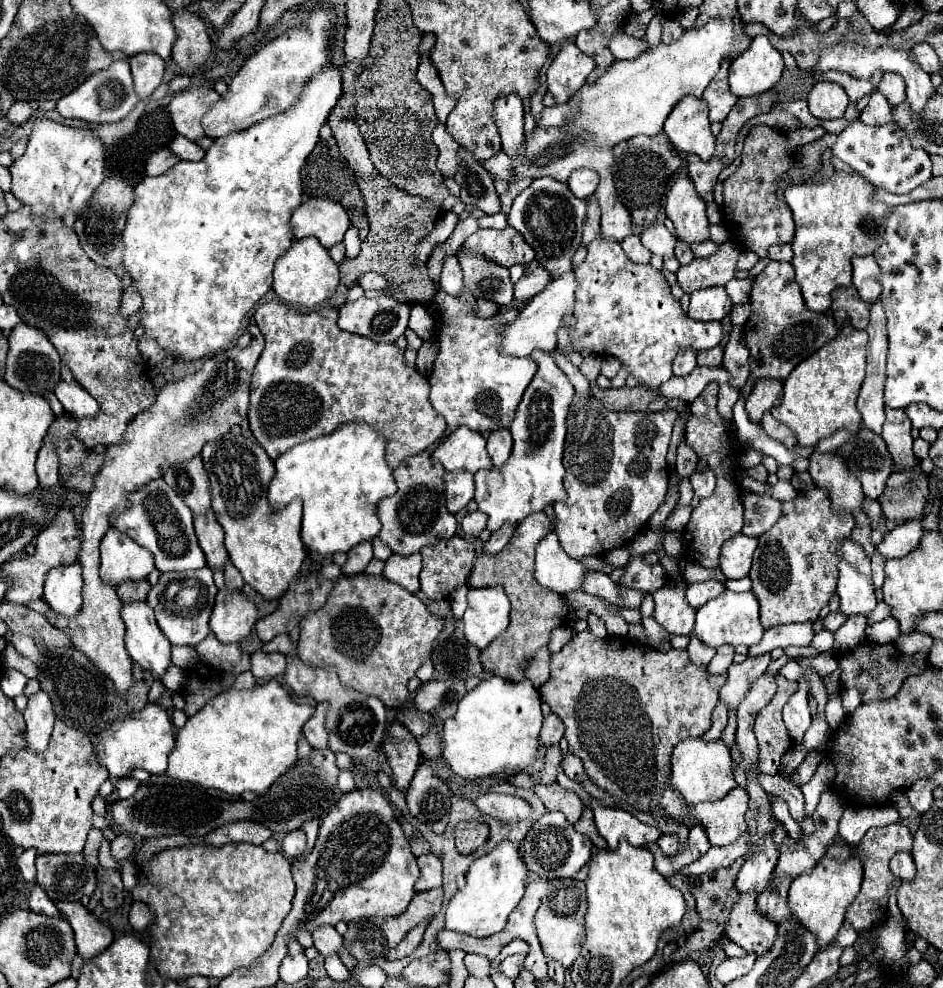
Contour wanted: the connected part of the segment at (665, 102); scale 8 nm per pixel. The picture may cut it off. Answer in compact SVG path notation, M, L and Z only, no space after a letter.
M711 18L703 28L685 30L673 44L659 44L635 60L619 60L593 84L583 86L573 98L581 102L581 114L567 124L577 134L593 134L599 146L615 146L639 134L659 134L665 118L685 96L703 98L711 78L719 72L723 58L729 62L747 48L735 44L735 22L731 18Z

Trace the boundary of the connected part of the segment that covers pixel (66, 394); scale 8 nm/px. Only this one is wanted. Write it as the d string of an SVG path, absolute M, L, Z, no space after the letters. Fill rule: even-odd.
M61 380L55 388L55 396L63 404L65 412L69 412L75 418L95 416L99 412L99 406L97 406L95 398L83 386L79 386L77 382L69 384L69 382Z

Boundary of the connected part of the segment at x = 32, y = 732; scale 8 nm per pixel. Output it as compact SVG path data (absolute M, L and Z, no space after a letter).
M39 690L37 694L33 694L29 698L29 704L23 712L25 722L27 722L27 746L35 752L45 750L53 732L53 724L55 724L55 714L51 708L51 700L49 696Z

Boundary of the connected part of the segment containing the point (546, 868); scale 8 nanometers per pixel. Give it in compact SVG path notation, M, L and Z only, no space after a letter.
M547 812L543 814L527 832L523 840L523 860L529 866L529 872L537 874L541 880L555 880L555 878L571 878L577 874L591 858L593 844L585 834L573 830L573 826L565 820L561 812Z

